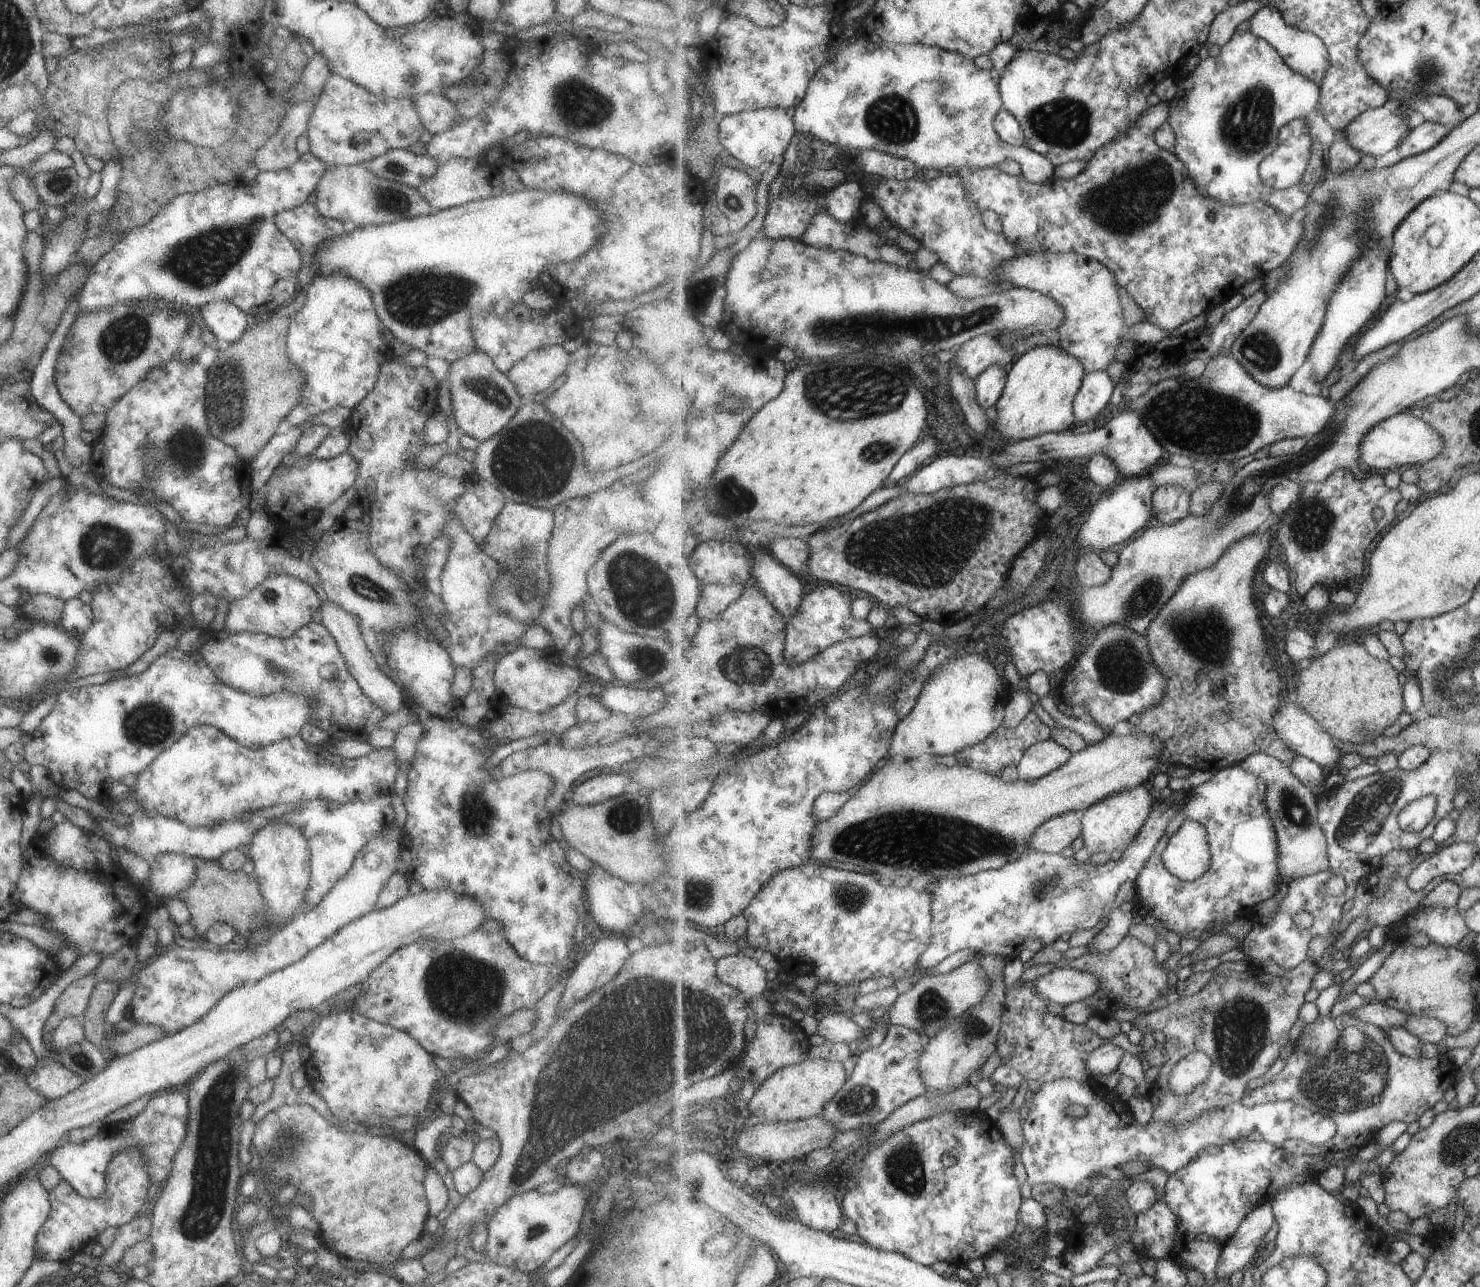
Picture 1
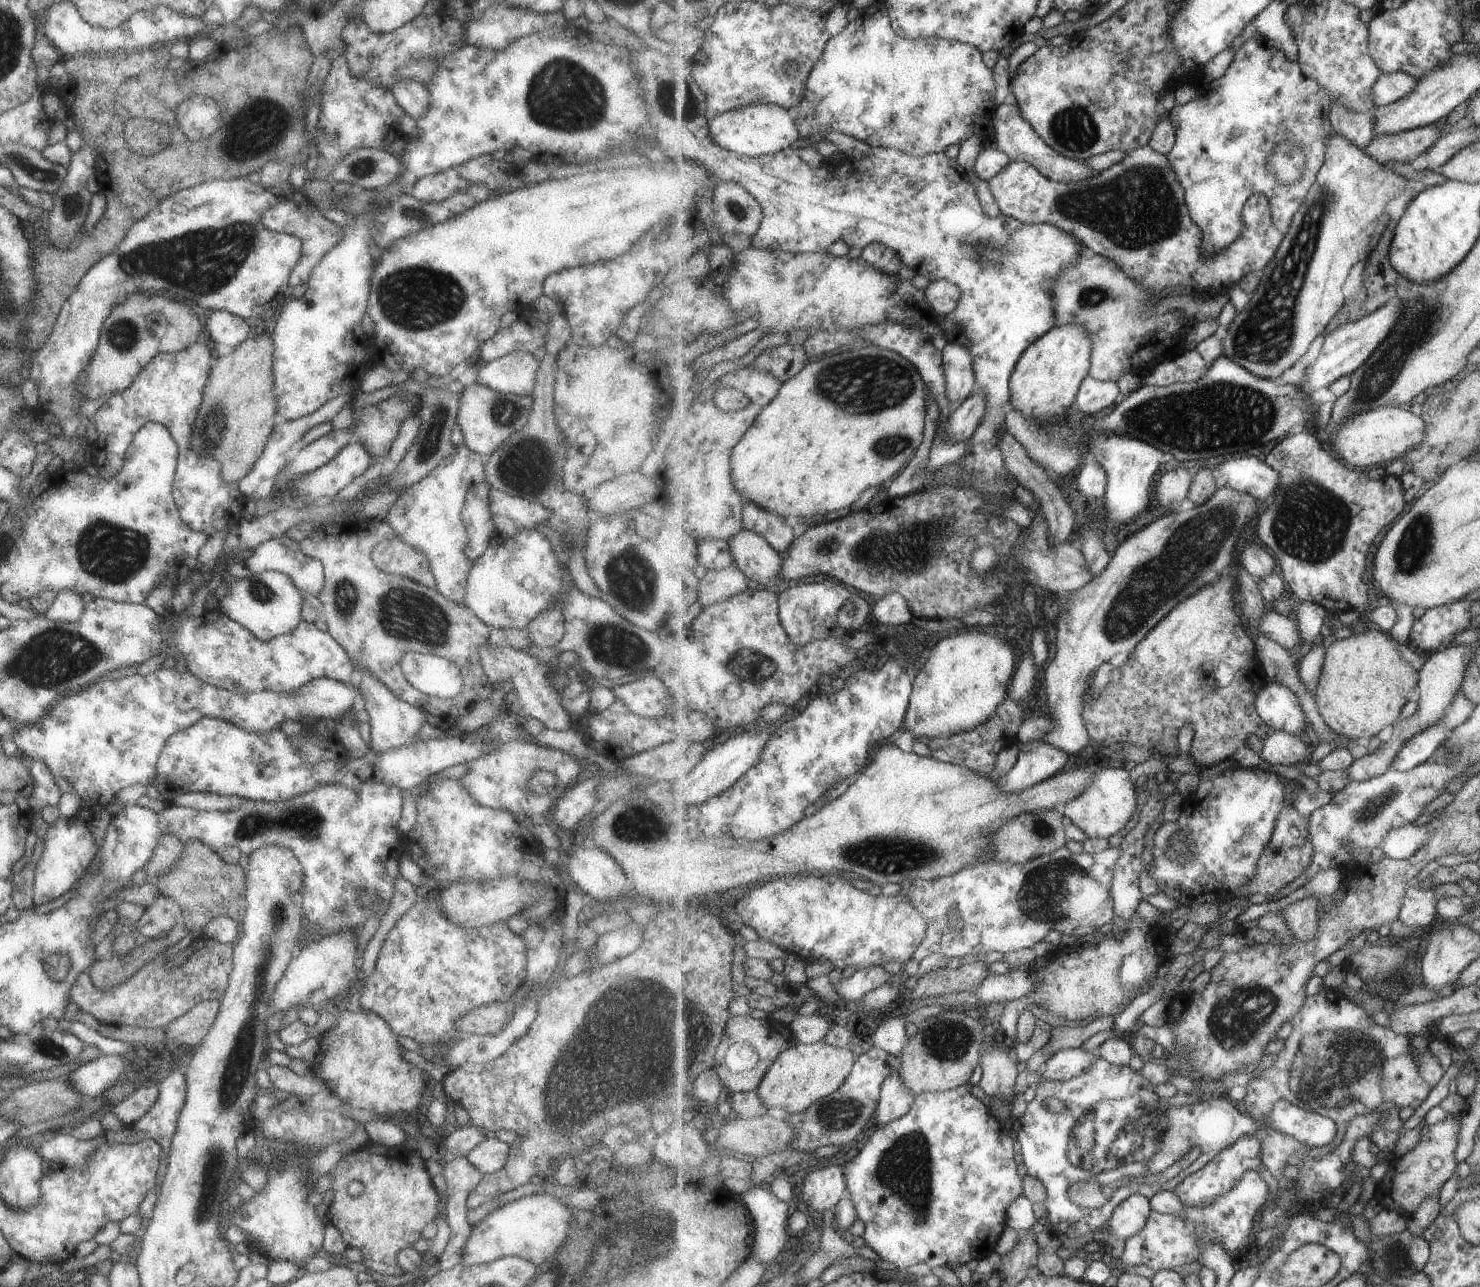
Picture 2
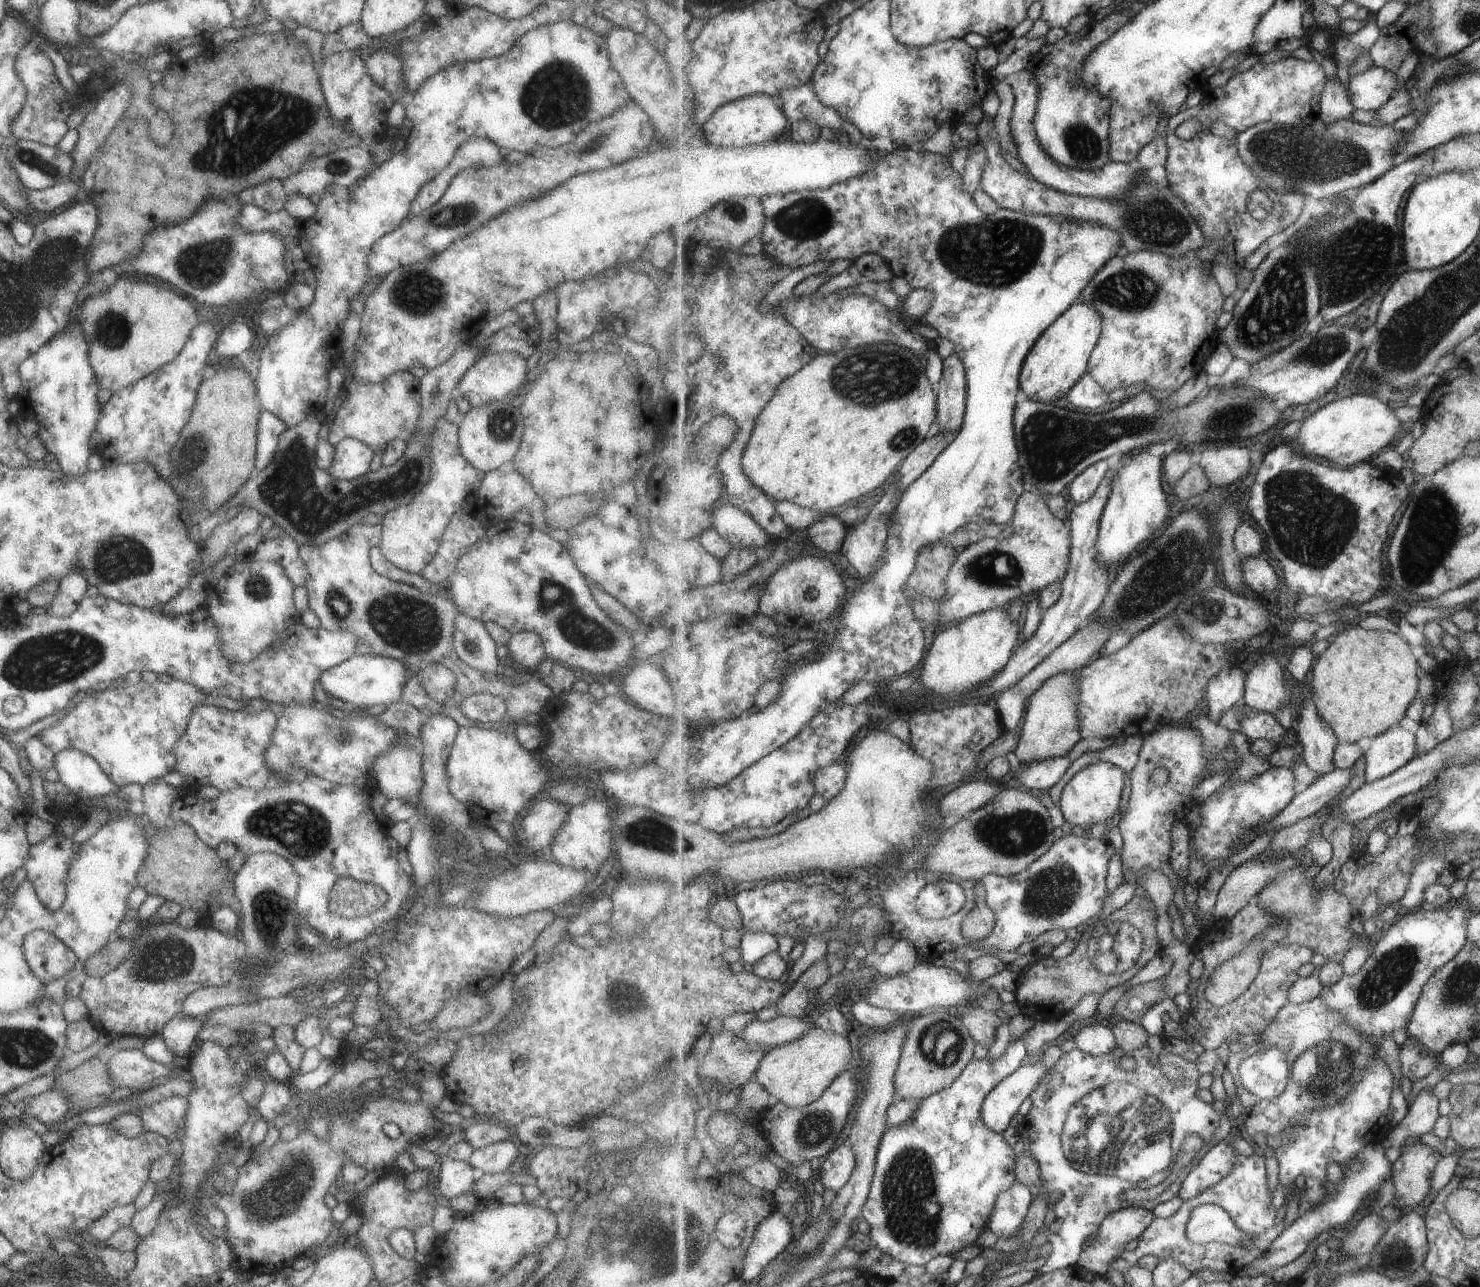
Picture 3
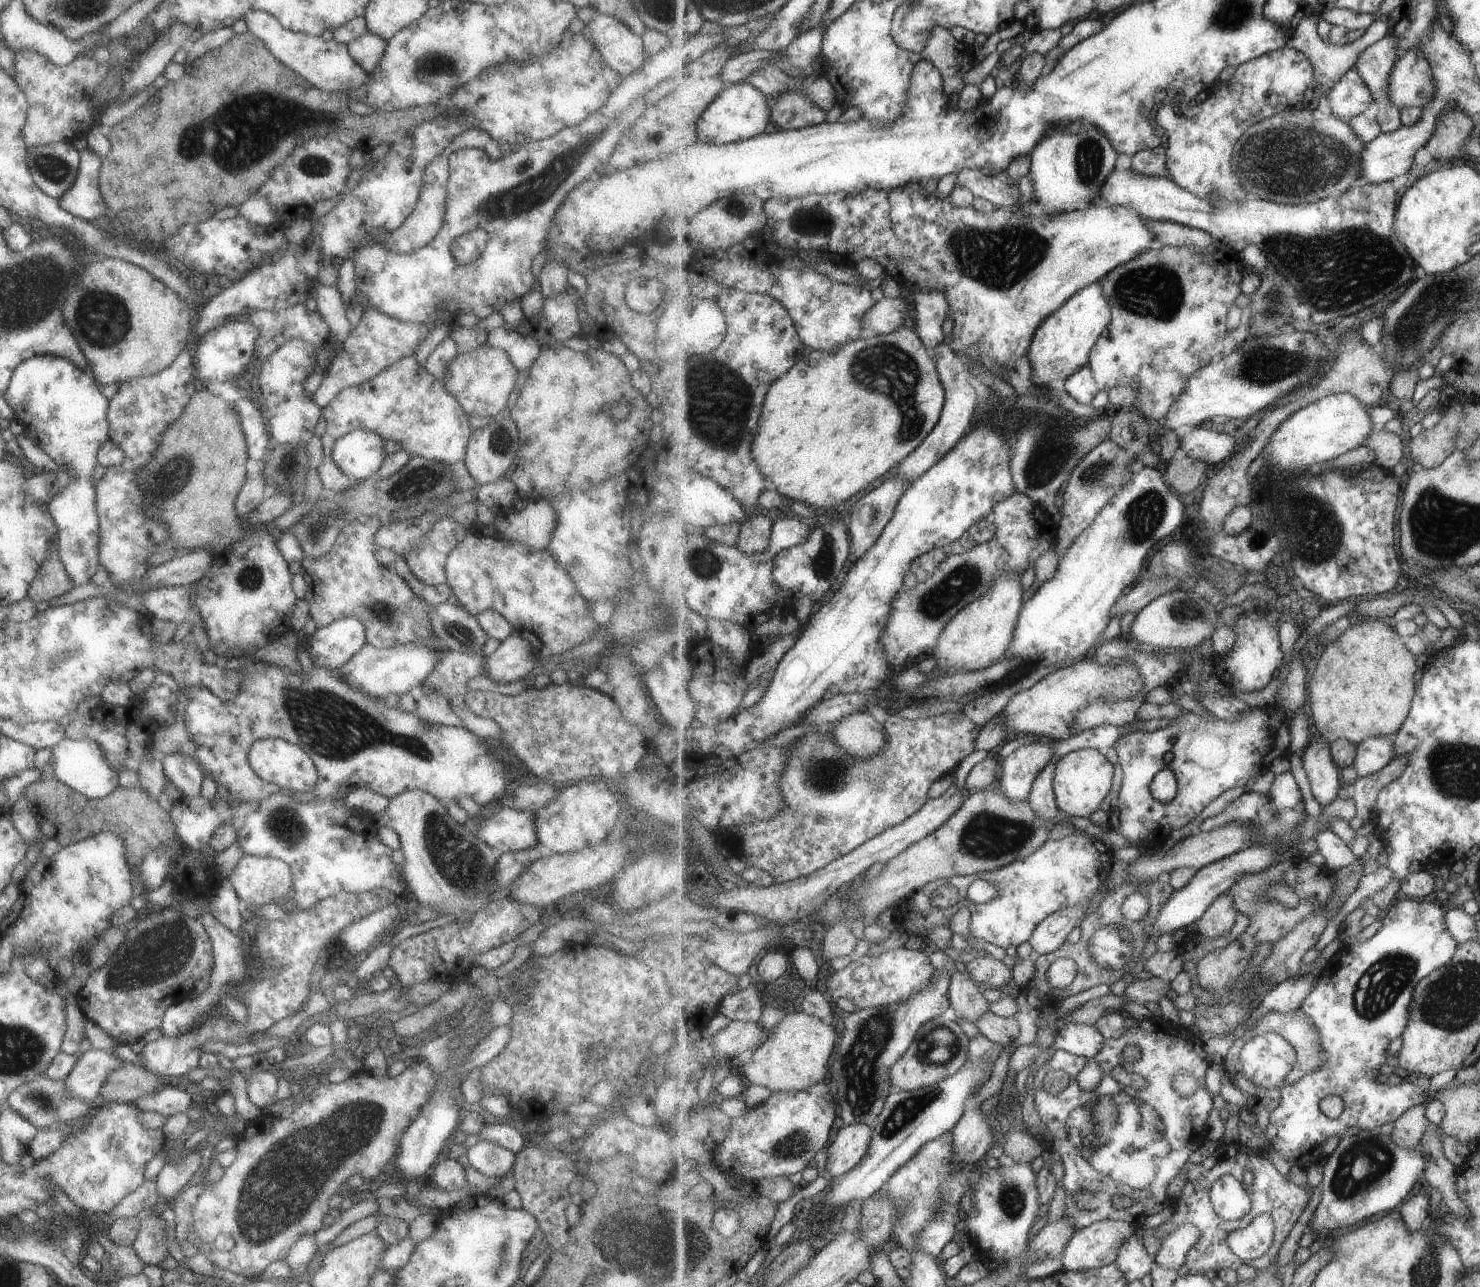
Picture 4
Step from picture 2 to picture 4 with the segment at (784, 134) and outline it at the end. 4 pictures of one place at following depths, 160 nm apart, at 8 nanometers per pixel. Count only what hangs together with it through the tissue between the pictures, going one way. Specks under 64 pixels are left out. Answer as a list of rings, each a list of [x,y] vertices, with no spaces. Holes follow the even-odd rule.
[[[746,82],[731,85],[721,92],[721,95],[717,96],[717,99],[713,100],[708,108],[705,108],[701,119],[697,120],[698,141],[723,145],[739,143],[768,133],[774,128],[769,112],[771,112],[771,108],[769,108],[768,97],[753,84]]]

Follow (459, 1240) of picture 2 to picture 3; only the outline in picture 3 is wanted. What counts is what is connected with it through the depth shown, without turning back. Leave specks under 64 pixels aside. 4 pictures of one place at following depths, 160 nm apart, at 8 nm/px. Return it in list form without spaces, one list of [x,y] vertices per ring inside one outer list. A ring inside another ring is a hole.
[[[444,1157],[440,1160],[437,1174],[437,1190],[439,1194],[451,1200],[458,1194],[468,1191],[476,1180],[476,1171],[467,1161],[455,1161]]]

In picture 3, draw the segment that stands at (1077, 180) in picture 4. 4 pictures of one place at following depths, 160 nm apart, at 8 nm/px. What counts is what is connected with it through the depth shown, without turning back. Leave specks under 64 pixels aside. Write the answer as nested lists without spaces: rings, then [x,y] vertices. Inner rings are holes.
[[[1137,8],[1120,10],[1100,22],[1087,23],[1076,33],[1067,33],[1056,43],[1045,43],[1027,64],[1039,85],[1034,125],[1040,145],[1066,167],[1097,171],[1111,161],[1111,101],[1093,85],[1086,85],[1082,72],[1091,53],[1132,20]]]

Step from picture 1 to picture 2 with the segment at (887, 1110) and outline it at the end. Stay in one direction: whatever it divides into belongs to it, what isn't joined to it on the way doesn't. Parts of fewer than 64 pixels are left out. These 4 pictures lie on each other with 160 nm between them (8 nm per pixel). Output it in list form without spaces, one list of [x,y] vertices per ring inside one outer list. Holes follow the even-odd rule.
[[[875,1046],[871,1047],[863,1054],[858,1054],[849,1078],[839,1090],[833,1092],[833,1094],[829,1095],[825,1100],[817,1101],[805,1112],[790,1114],[785,1118],[796,1128],[796,1135],[798,1136],[796,1142],[793,1143],[790,1148],[804,1152],[813,1152],[817,1150],[817,1148],[828,1144],[847,1146],[849,1142],[854,1142],[853,1140],[865,1130],[865,1126],[867,1126],[869,1122],[872,1122],[874,1118],[874,1110],[877,1108],[877,1102],[879,1102],[879,1096],[881,1096],[881,1086],[883,1086],[883,1082],[885,1082],[894,1071],[899,1070],[900,1076],[902,1064],[902,1054],[899,1056],[888,1055],[886,1050]]]

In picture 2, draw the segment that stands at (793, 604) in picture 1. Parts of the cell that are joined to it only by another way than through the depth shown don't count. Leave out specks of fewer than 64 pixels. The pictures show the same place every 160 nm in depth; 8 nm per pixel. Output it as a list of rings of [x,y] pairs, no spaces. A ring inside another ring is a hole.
[[[747,528],[729,542],[735,566],[748,576],[753,586],[776,589],[776,581],[784,568],[783,554],[777,552],[761,534]]]

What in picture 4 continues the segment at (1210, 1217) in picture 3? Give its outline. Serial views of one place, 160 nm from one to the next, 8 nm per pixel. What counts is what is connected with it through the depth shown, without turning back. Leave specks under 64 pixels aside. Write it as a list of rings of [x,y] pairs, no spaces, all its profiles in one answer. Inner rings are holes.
[[[1271,1214],[1255,1218],[1250,1226],[1231,1232],[1227,1244],[1242,1260],[1253,1260],[1267,1254],[1275,1239],[1275,1222]],[[1185,1222],[1179,1228],[1175,1228],[1171,1234],[1163,1235],[1162,1247],[1155,1256],[1159,1267],[1169,1270],[1181,1270],[1191,1248],[1199,1242],[1201,1230],[1192,1223]]]

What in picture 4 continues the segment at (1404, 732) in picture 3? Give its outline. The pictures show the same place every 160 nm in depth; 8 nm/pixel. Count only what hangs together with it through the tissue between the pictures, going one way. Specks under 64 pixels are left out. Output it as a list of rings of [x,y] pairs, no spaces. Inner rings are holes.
[[[1371,738],[1357,745],[1357,754],[1351,767],[1359,772],[1360,777],[1366,777],[1379,770],[1383,770],[1387,764],[1391,764],[1396,759],[1395,738]]]

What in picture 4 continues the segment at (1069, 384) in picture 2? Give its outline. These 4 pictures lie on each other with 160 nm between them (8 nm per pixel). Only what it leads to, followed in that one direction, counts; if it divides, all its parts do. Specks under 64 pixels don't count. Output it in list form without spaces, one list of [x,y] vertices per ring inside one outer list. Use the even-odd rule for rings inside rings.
[[[1107,276],[1073,294],[1037,328],[1028,349],[1031,379],[1037,380],[1037,384],[1041,382],[1043,386],[1051,386],[1056,391],[1065,391],[1065,380],[1089,363],[1097,340],[1101,339],[1112,323],[1114,305],[1109,302],[1108,293],[1105,291],[1105,278]]]

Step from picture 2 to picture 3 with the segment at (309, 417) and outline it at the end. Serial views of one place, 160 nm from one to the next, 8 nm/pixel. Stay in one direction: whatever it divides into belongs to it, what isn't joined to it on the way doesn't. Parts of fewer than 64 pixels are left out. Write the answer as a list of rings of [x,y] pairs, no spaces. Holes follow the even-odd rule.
[[[259,411],[256,424],[256,451],[254,465],[248,478],[255,478],[275,456],[279,435],[286,429],[285,423],[270,412]]]

